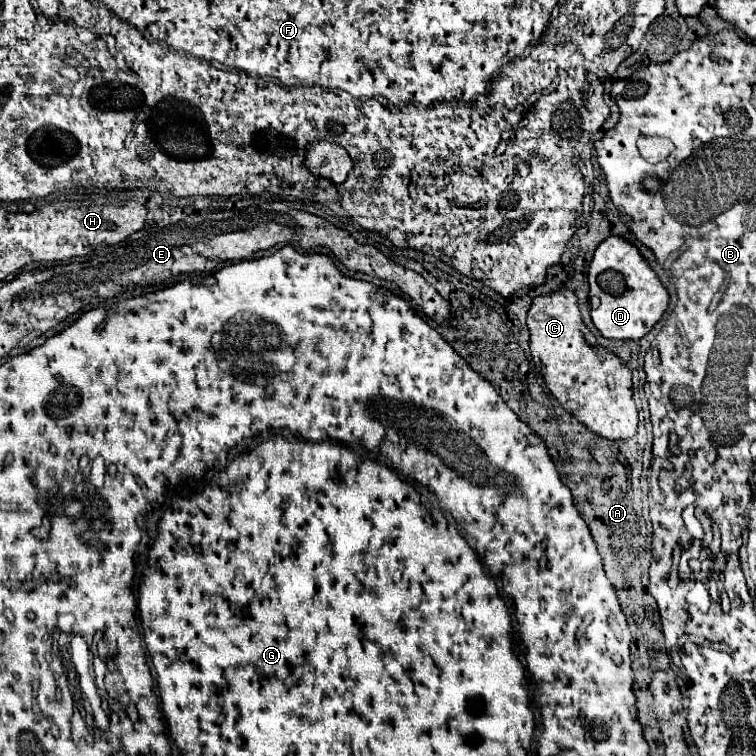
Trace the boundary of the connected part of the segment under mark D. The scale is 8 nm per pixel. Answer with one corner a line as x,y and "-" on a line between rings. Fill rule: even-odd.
609,236
605,238
589,264
589,296
597,296
601,300
601,306
591,310
591,320
597,326
597,330
611,340
639,340
643,338
653,324
663,316
663,312
669,306
669,292
657,278
657,274
651,270
649,262
643,258
639,248
625,240
623,236
-
605,270
617,270
625,276
627,288
621,296
611,296
597,284
597,276

